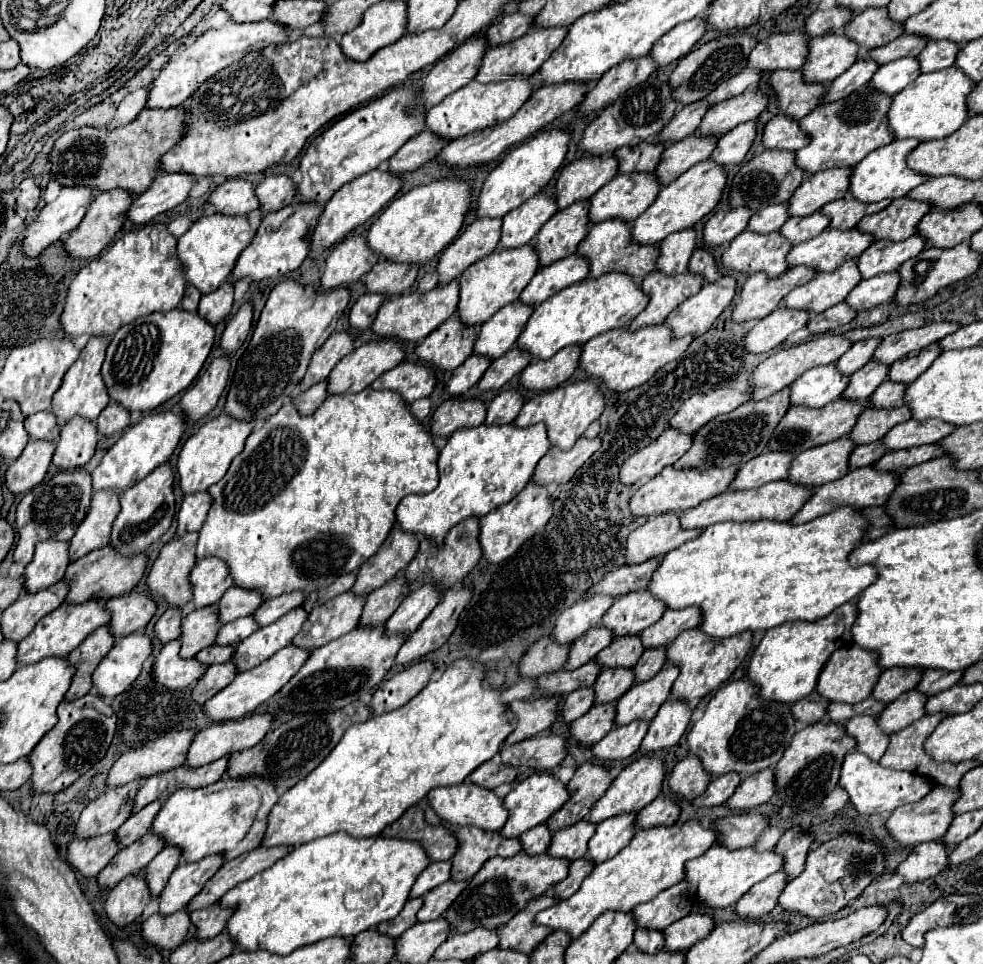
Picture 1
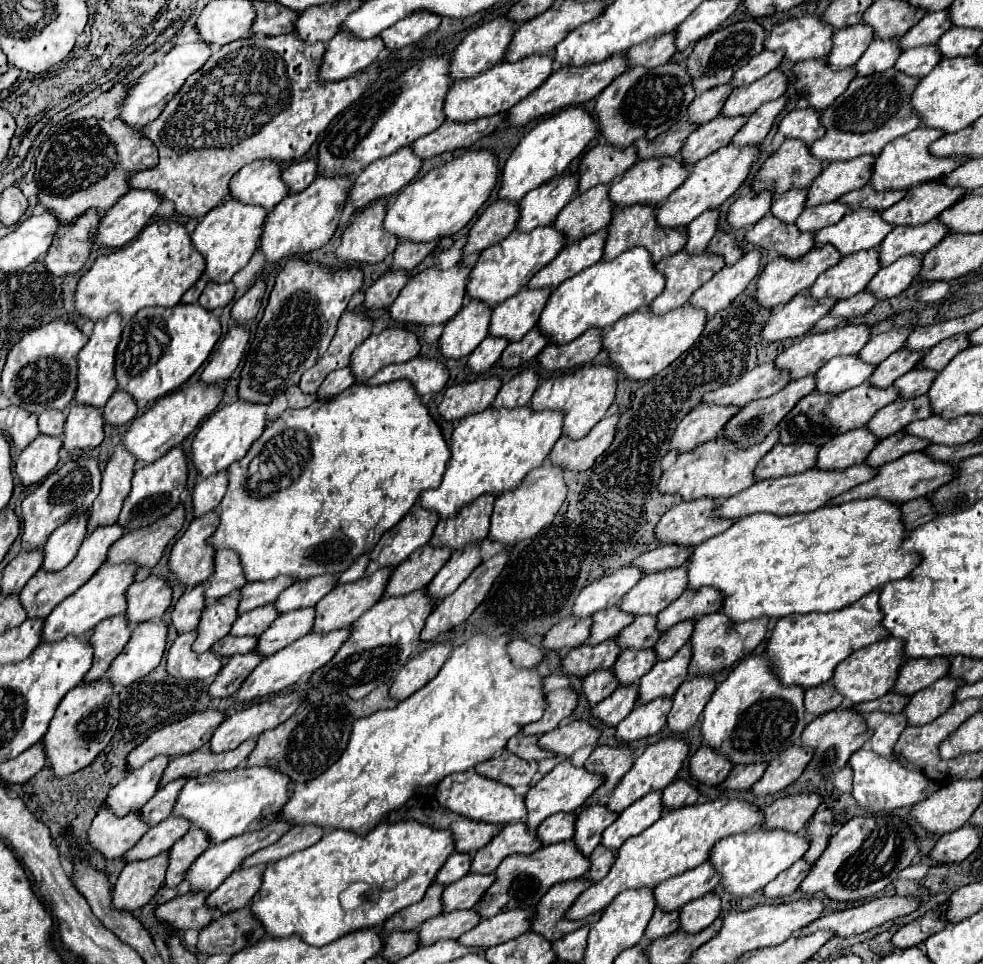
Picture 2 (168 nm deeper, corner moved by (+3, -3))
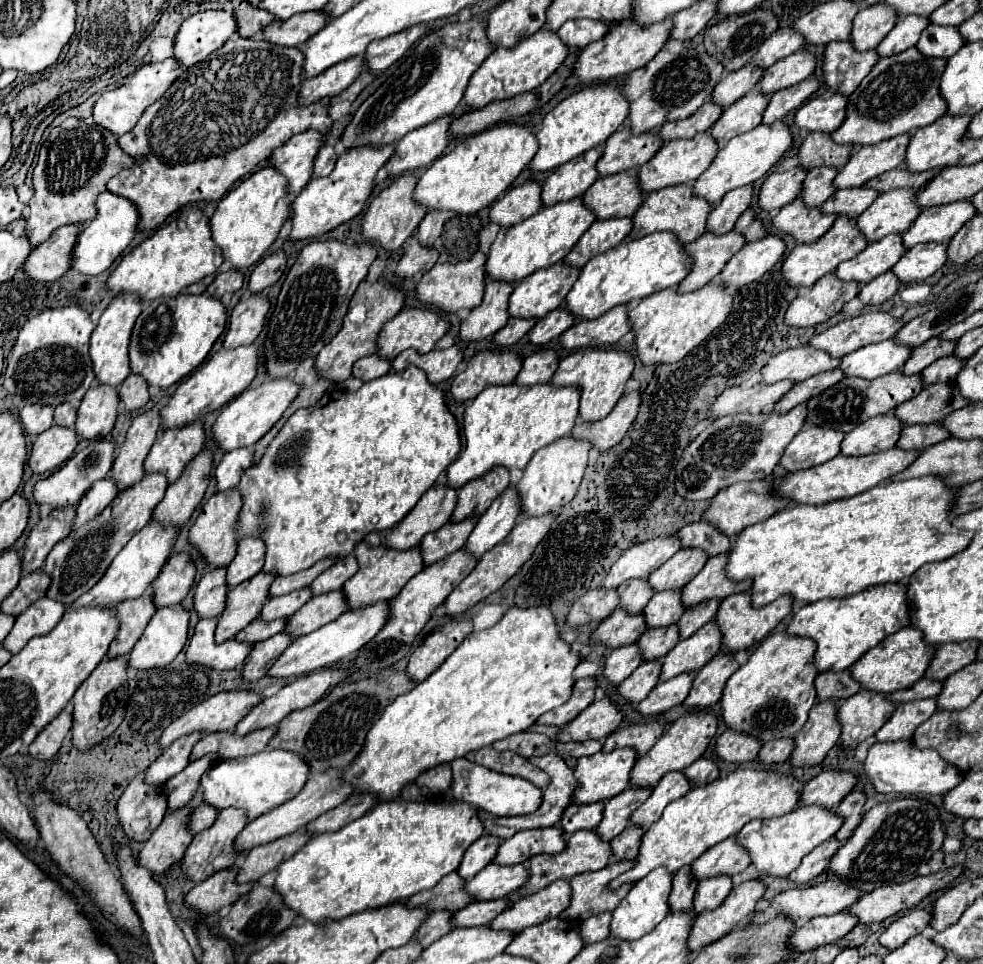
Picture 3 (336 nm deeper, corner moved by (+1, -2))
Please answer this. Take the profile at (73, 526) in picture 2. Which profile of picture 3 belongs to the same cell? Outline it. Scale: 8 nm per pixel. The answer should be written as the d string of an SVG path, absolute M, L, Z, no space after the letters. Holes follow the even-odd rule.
M110 479L96 481L78 503L76 523L74 523L72 531L78 531L78 527L86 525L86 521L92 521L116 495L118 495L118 491L114 487L114 481L110 481Z

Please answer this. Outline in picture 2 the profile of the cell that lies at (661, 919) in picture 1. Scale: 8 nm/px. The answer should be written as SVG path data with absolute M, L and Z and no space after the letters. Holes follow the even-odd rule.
M702 862L700 866L658 884L656 906L664 906L664 910L678 910L690 900L714 890L720 882L720 872L716 872L716 868L710 862Z

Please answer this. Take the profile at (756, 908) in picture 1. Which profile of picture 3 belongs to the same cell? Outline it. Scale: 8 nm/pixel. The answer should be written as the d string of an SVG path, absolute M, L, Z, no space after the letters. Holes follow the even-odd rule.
M828 839L826 843L818 845L810 855L806 855L802 859L800 867L788 875L788 881L792 881L792 883L812 881L816 875L820 875L828 867L828 863L830 863L832 855L838 851L838 847L840 847L840 843L834 839Z

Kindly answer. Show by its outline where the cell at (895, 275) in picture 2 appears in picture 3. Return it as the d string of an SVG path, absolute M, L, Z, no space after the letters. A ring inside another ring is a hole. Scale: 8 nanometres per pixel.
M922 243L908 249L892 267L892 273L900 279L900 283L928 279L946 263L946 245L948 243Z

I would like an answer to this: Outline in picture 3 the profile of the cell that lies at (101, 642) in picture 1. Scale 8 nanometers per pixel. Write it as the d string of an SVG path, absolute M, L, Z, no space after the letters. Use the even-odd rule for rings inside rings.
M148 591L138 599L128 599L128 601L122 601L120 605L116 605L116 617L120 621L120 629L118 629L114 641L110 643L106 659L116 659L120 655L126 657L132 651L134 643L144 633L154 611L156 611L156 607L154 607Z

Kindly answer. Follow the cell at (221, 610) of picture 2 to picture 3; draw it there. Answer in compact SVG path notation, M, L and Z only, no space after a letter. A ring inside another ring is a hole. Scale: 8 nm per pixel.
M260 571L254 579L248 579L228 591L226 609L218 617L218 627L214 633L214 639L218 643L232 639L240 629L244 629L258 617L258 609L262 609L262 605L266 603L270 581L274 581L274 575Z

